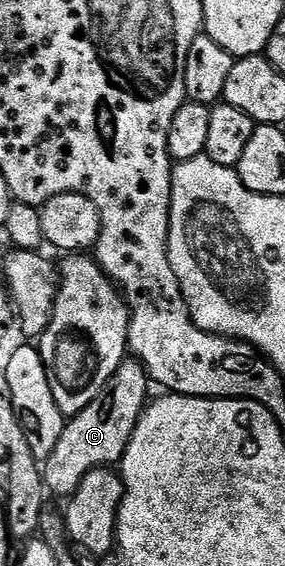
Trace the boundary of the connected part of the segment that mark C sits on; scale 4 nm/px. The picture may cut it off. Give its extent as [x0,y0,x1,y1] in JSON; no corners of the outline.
[44,360,152,500]

